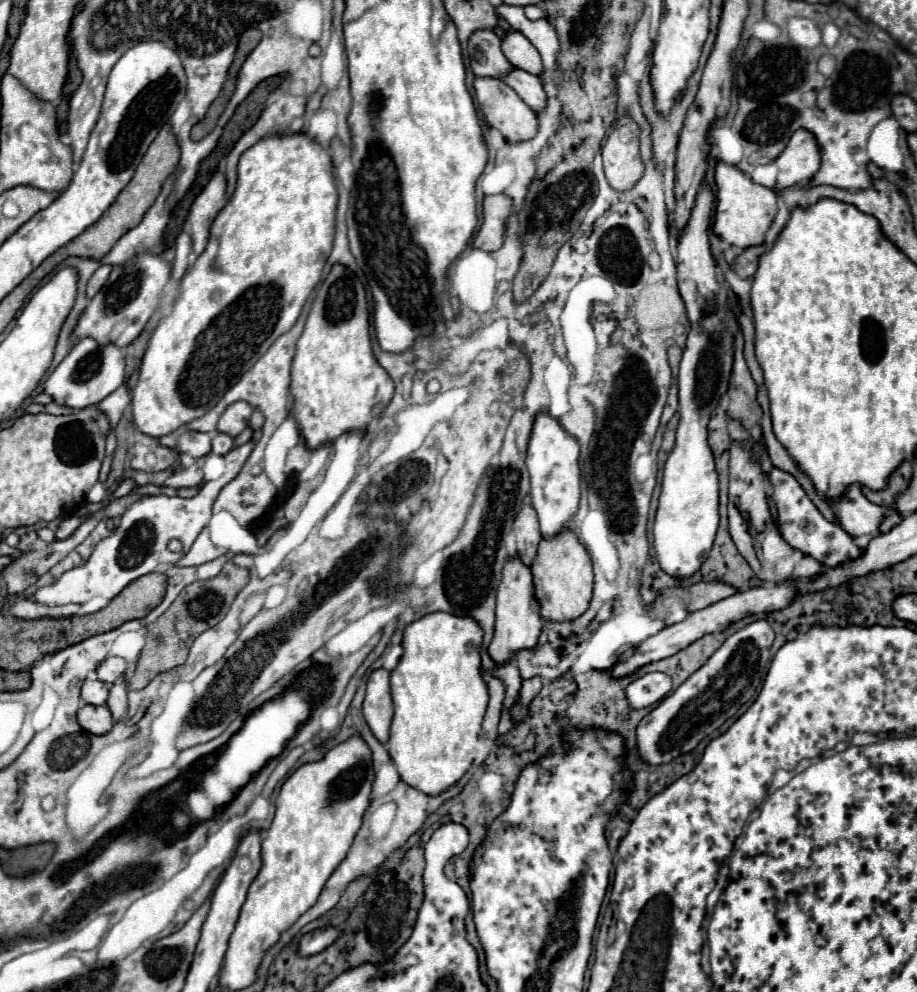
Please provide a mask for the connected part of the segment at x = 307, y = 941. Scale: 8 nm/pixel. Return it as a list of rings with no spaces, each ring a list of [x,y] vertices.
[[[327,927],[327,929],[317,929],[311,931],[307,935],[303,935],[297,943],[297,953],[303,957],[321,953],[323,949],[327,949],[335,939],[339,937],[339,929],[337,927]]]

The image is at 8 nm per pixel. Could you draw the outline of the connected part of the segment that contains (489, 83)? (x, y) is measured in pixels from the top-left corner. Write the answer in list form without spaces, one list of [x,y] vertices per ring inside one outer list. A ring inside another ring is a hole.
[[[475,77],[473,87],[475,99],[487,123],[499,129],[507,141],[535,137],[537,115],[515,91],[511,91],[511,87],[495,77]]]

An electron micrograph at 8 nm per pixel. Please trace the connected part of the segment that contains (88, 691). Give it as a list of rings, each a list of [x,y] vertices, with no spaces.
[[[87,679],[81,687],[81,699],[89,705],[105,705],[109,695],[109,685],[99,679]]]

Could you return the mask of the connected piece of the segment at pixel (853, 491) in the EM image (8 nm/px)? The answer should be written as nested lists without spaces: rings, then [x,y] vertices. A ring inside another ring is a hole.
[[[849,485],[845,495],[831,501],[835,509],[835,519],[851,537],[873,535],[879,533],[879,525],[883,521],[883,507],[871,503],[859,485]]]

